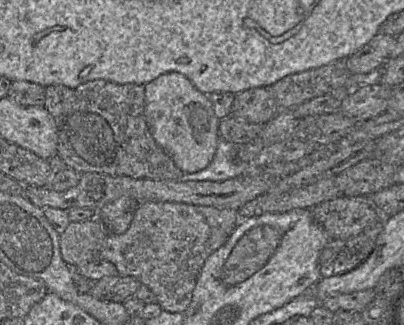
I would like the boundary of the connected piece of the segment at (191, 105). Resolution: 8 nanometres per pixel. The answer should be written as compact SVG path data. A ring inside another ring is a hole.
M168 72L144 84L144 116L157 145L183 173L205 169L212 161L219 140L220 119L208 96L179 72Z

